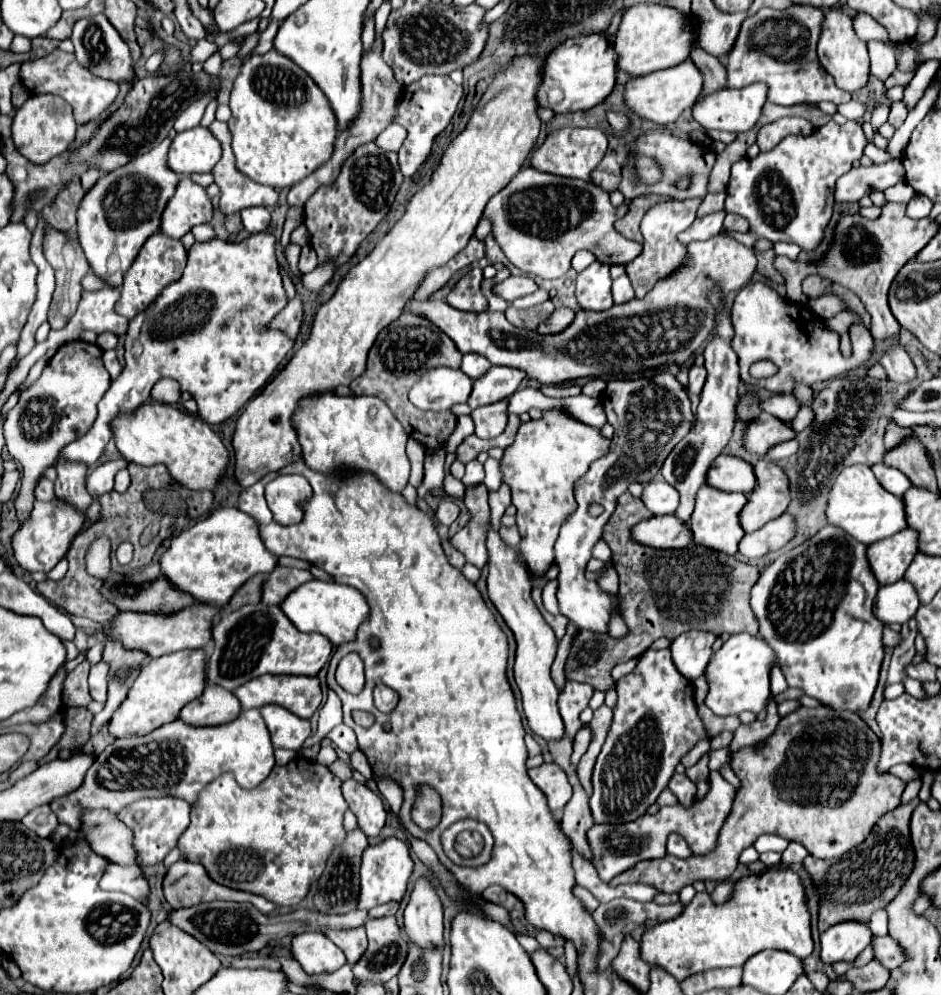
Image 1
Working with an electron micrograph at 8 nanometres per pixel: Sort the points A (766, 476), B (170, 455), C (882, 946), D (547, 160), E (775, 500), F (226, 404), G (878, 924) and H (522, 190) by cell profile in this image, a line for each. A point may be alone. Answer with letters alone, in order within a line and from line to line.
A E
B
C
D
F
G
H

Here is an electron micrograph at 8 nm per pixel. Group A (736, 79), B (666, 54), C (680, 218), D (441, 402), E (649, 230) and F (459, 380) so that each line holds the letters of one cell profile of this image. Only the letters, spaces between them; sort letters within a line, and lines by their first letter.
A
B
C E
D F

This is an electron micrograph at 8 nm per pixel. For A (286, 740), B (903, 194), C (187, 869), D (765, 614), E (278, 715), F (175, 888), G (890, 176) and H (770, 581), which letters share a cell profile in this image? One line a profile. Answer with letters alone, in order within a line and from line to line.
A E
B
C F
D H
G

